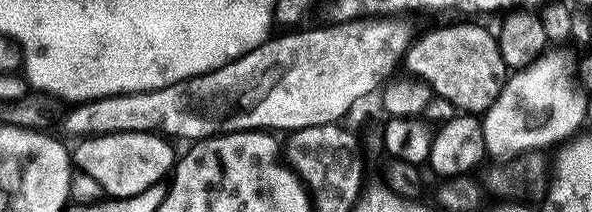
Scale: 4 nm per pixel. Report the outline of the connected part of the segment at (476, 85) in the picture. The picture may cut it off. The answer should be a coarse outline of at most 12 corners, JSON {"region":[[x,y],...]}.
{"region":[[480,25],[428,29],[432,91],[483,115],[510,70]]}

